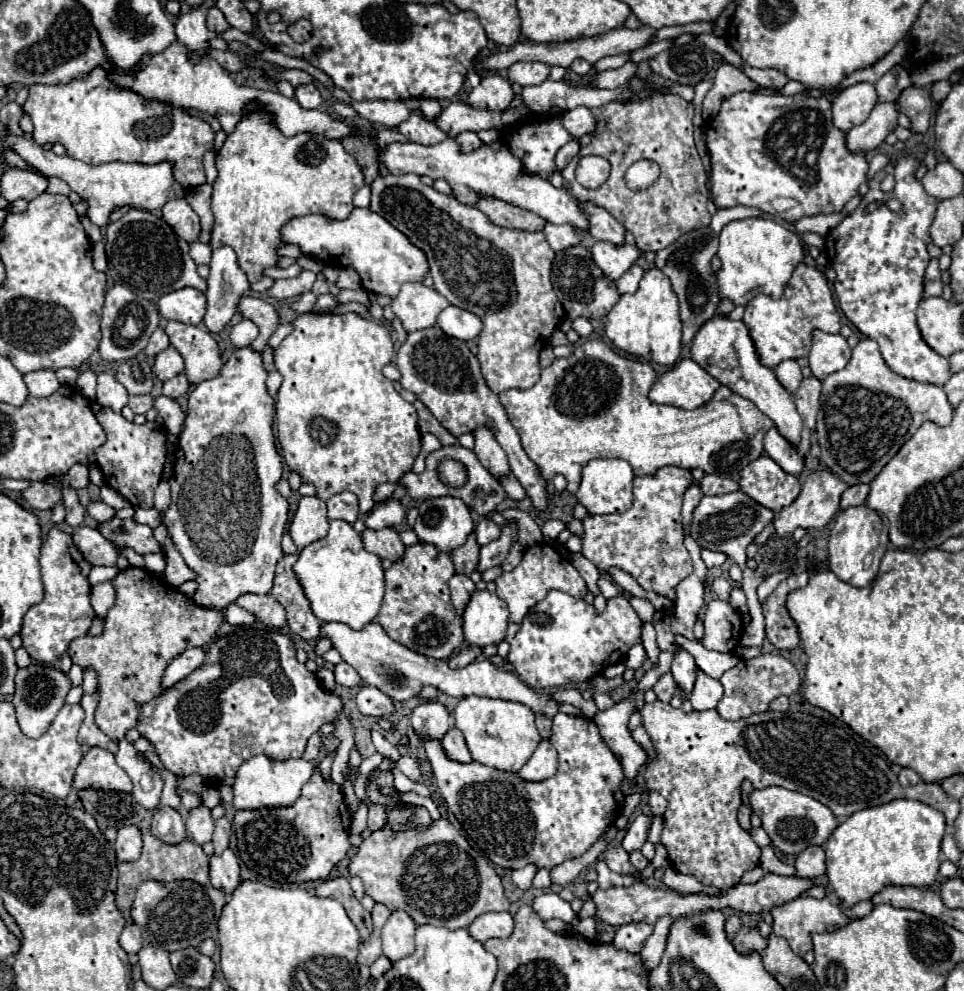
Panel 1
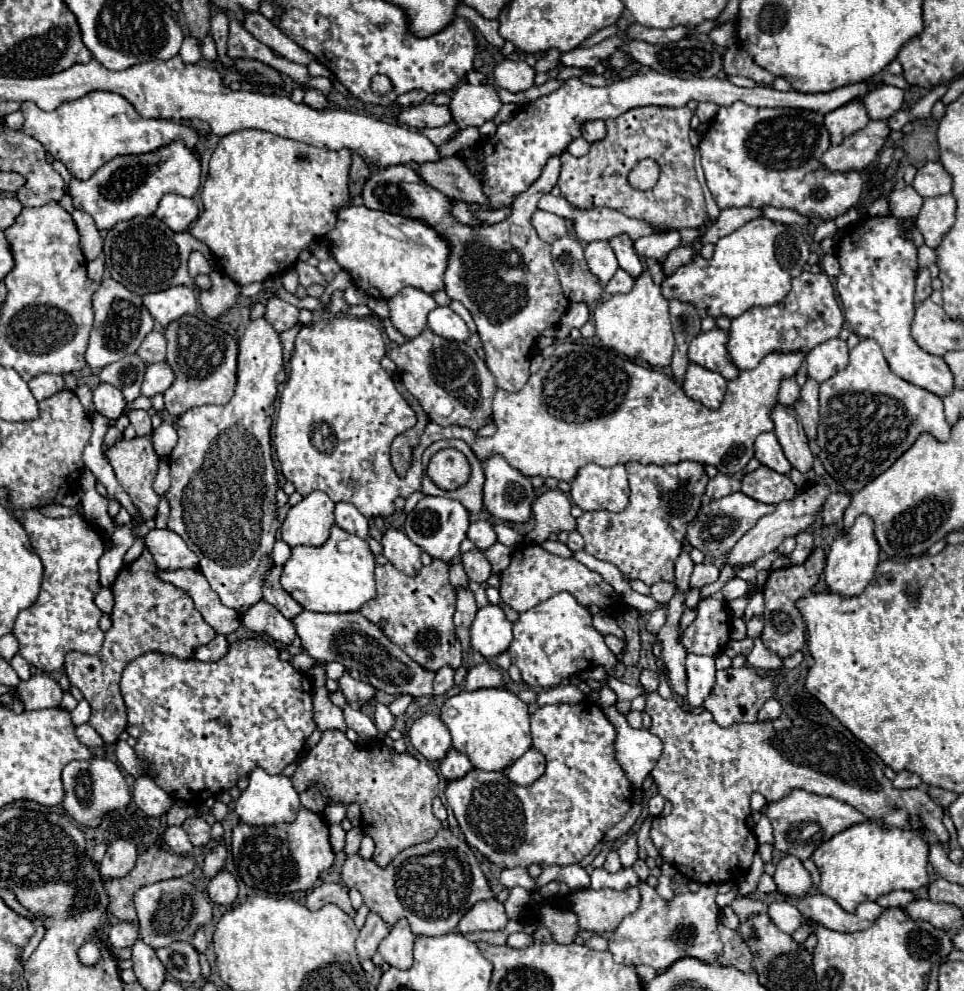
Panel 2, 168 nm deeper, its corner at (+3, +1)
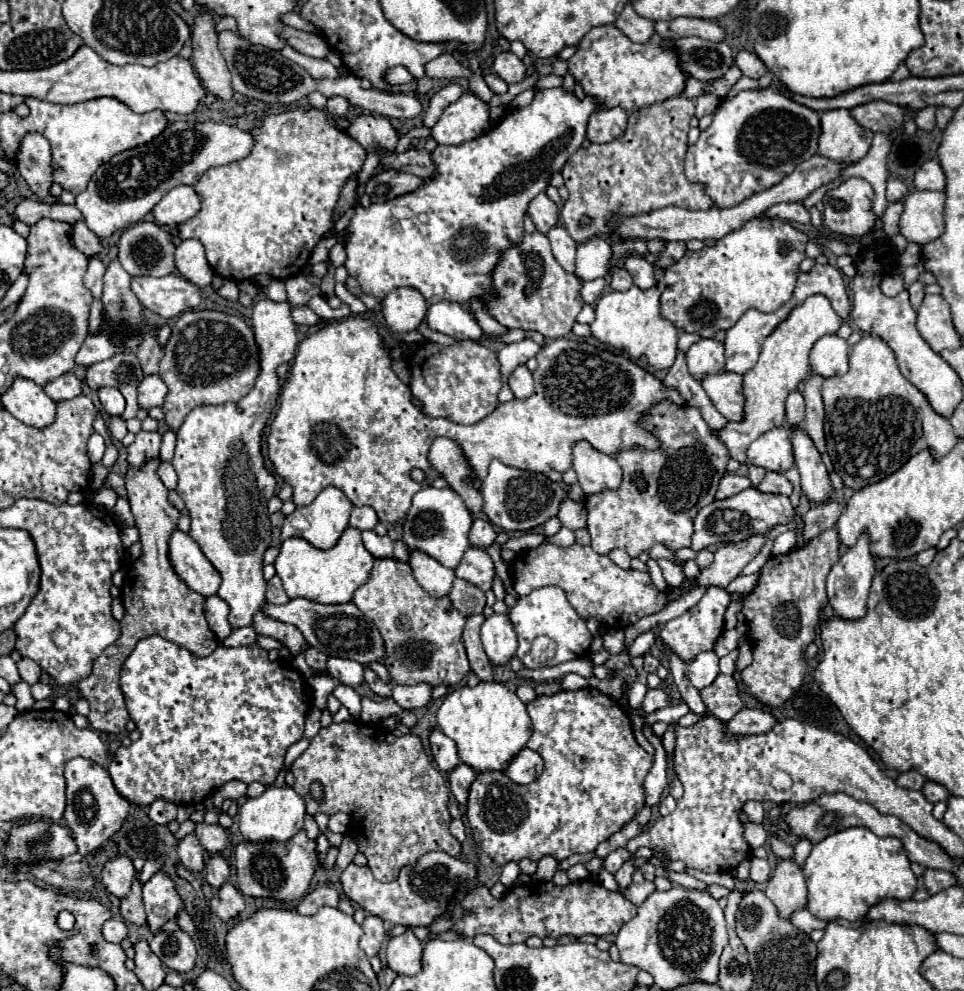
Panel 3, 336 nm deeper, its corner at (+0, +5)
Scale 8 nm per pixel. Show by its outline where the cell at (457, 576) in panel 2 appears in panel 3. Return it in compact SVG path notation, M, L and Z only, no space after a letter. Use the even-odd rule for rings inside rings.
M456 579L452 585L452 593L448 595L452 601L452 607L458 609L464 617L482 613L486 605L486 595L482 589L476 589L474 585L468 585L468 581Z

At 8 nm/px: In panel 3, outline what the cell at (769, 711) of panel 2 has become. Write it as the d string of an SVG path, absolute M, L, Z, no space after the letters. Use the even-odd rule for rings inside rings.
M742 709L728 723L724 723L726 731L734 737L746 735L762 735L768 733L776 725L776 719L766 709Z

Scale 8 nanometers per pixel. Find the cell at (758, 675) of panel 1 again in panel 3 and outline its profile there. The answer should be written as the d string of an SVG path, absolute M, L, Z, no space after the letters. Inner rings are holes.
M718 675L716 681L704 689L700 689L700 697L710 715L718 717L720 721L730 721L744 705L738 695L738 683L730 675Z

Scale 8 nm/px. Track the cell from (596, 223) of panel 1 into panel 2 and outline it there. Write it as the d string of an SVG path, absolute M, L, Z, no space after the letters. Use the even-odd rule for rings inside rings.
M623 233L623 235L613 237L609 243L611 243L611 247L613 247L615 255L617 255L619 267L625 269L627 273L631 273L633 277L639 277L639 273L643 271L643 267L641 267L641 261L639 261L639 257L637 257L637 253L633 249L631 237Z

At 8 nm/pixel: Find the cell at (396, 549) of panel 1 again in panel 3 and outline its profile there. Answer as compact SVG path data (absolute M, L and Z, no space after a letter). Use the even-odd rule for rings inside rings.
M410 551L410 561L414 577L418 581L418 585L430 593L432 597L440 599L446 597L452 589L452 581L454 581L454 571L440 565L436 559L424 555L424 553L412 553Z

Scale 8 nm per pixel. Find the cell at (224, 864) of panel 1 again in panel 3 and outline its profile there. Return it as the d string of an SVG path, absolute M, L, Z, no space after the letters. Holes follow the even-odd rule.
M226 883L216 891L210 907L216 917L220 917L222 921L230 921L244 911L244 897L234 885Z

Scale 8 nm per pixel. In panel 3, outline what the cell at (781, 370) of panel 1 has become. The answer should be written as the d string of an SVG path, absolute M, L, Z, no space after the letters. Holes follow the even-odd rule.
M792 391L786 399L786 423L788 429L798 429L800 423L804 421L804 397L800 391Z

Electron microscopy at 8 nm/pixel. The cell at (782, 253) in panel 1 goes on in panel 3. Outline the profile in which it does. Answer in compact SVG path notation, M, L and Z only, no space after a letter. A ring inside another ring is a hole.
M764 219L748 221L744 229L728 233L728 237L718 239L712 247L704 247L702 251L686 251L686 255L678 263L666 269L666 275L656 285L660 289L660 315L668 319L676 329L696 333L702 339L712 339L718 331L730 329L752 307L762 313L772 313L792 297L798 277L798 265L806 257L806 243L806 233L798 231L788 221L780 225L780 221Z

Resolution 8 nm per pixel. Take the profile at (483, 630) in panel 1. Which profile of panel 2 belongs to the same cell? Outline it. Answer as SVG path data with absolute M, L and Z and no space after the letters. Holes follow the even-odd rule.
M491 603L477 611L469 633L471 649L483 657L495 657L503 653L513 639L511 623L507 621L503 607Z

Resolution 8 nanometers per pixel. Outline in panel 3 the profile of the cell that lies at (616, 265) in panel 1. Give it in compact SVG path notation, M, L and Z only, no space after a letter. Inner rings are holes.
M600 237L578 245L578 251L576 251L576 277L580 281L594 281L598 277L606 277L610 255L612 255L610 241L600 239Z

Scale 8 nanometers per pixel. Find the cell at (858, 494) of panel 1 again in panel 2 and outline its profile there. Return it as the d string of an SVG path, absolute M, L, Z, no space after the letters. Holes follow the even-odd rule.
M837 491L837 493L831 493L821 509L821 521L825 525L831 525L831 523L839 523L843 519L843 513L845 509L849 507L851 503L851 495L849 493L843 493L843 491Z

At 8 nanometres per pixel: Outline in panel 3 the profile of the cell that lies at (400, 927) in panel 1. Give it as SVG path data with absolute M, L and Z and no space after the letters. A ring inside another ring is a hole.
M408 929L404 935L392 937L386 949L388 967L396 975L416 975L422 969L422 943L418 937Z

